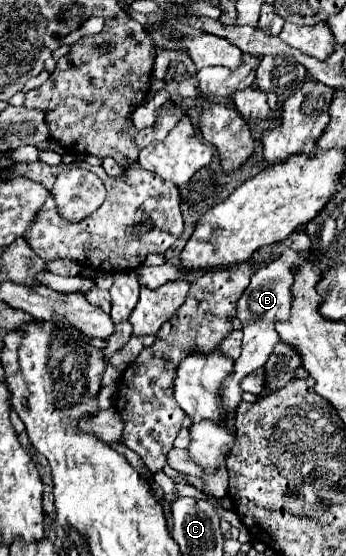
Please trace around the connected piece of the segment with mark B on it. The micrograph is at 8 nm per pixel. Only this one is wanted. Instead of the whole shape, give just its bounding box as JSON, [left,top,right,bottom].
[225,249,307,411]

